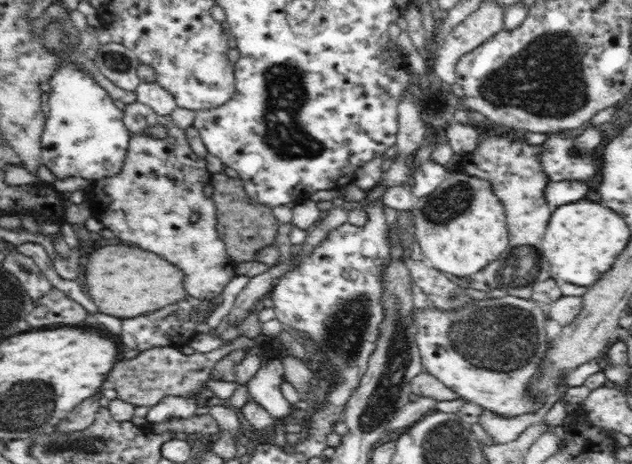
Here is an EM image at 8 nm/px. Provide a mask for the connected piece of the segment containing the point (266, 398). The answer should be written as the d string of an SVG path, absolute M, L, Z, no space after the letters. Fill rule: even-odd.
M264 360L262 368L246 384L250 397L265 408L273 418L281 418L282 422L288 416L292 418L292 410L295 409L295 405L281 394L280 384L283 382L283 374L284 367L280 360Z

